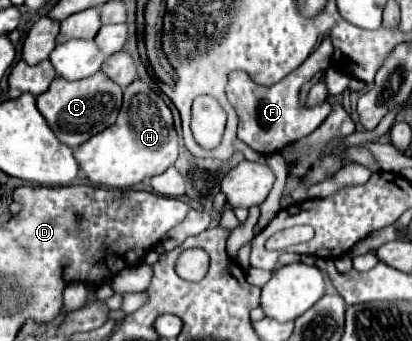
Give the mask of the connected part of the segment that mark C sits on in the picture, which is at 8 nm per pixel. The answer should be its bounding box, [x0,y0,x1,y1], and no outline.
[36,72,122,148]

